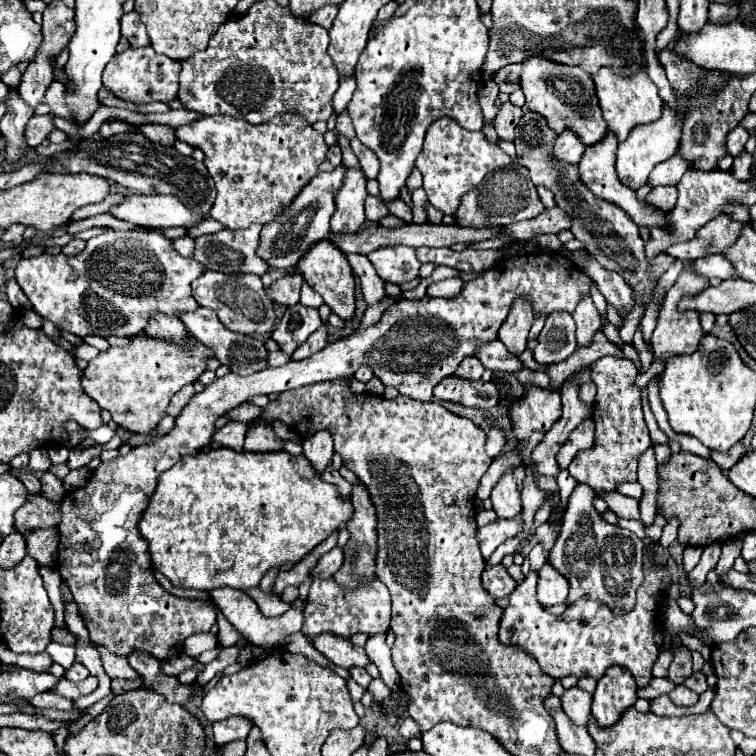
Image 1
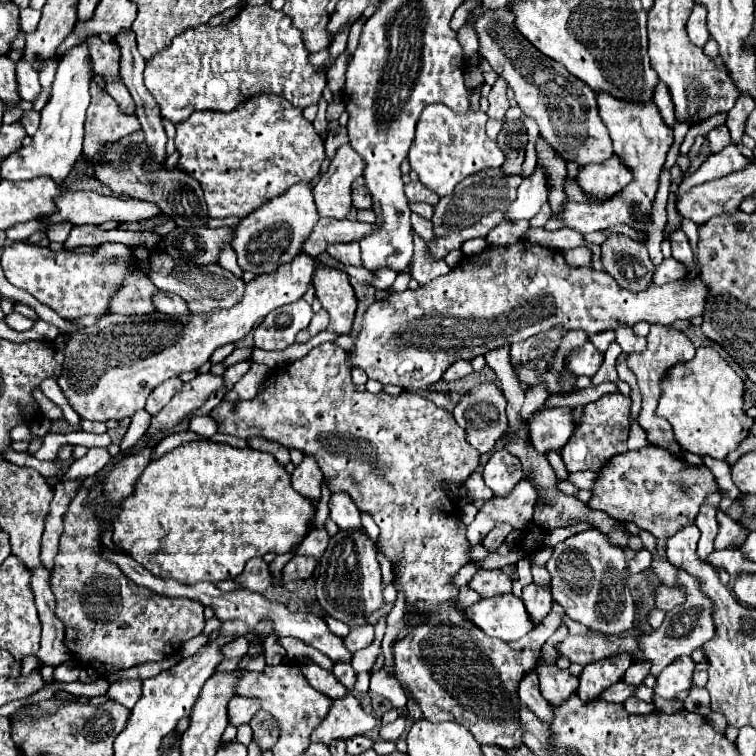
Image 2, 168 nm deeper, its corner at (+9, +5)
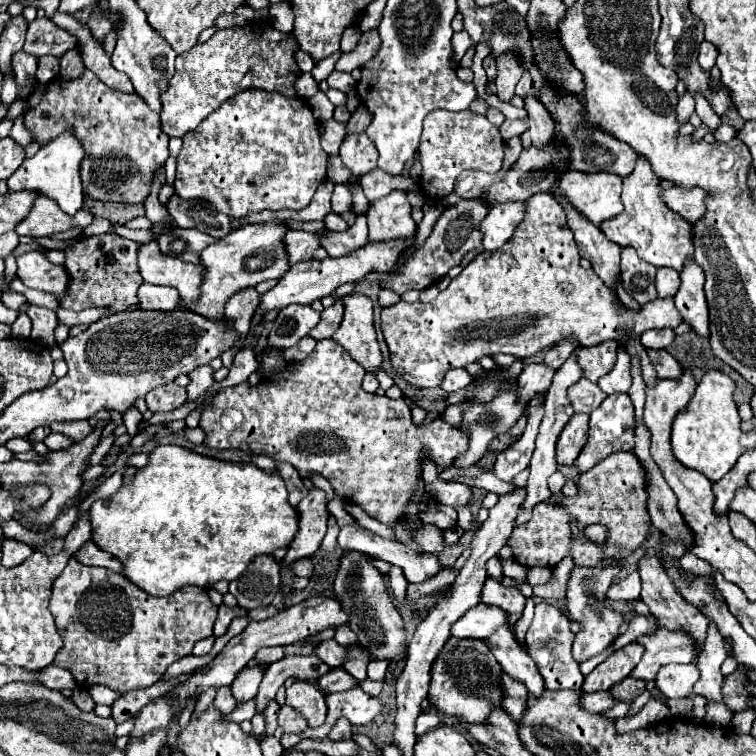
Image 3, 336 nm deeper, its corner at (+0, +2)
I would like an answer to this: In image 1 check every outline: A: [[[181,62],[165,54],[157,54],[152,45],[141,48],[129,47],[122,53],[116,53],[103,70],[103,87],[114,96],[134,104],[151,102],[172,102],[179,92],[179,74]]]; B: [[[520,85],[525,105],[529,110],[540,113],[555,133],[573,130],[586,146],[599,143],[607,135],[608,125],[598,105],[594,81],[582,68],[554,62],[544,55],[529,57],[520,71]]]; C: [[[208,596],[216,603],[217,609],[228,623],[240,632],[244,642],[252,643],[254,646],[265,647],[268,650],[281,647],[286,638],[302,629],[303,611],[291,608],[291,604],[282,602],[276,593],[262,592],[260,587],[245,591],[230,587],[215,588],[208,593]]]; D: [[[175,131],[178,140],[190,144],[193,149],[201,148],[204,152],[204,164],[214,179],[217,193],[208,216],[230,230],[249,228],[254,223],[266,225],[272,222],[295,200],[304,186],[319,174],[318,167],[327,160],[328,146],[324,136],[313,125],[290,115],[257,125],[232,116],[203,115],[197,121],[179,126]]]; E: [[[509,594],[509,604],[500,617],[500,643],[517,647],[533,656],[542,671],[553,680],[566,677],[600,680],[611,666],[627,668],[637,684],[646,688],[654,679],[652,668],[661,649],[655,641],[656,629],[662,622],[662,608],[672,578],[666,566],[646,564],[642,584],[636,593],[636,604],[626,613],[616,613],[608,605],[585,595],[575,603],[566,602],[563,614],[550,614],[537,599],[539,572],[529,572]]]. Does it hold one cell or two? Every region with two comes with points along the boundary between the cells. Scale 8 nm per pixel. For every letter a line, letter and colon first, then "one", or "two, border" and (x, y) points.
A: one
B: one
C: two, border (245, 590), (264, 615), (274, 616), (284, 613), (290, 606)
D: one
E: one

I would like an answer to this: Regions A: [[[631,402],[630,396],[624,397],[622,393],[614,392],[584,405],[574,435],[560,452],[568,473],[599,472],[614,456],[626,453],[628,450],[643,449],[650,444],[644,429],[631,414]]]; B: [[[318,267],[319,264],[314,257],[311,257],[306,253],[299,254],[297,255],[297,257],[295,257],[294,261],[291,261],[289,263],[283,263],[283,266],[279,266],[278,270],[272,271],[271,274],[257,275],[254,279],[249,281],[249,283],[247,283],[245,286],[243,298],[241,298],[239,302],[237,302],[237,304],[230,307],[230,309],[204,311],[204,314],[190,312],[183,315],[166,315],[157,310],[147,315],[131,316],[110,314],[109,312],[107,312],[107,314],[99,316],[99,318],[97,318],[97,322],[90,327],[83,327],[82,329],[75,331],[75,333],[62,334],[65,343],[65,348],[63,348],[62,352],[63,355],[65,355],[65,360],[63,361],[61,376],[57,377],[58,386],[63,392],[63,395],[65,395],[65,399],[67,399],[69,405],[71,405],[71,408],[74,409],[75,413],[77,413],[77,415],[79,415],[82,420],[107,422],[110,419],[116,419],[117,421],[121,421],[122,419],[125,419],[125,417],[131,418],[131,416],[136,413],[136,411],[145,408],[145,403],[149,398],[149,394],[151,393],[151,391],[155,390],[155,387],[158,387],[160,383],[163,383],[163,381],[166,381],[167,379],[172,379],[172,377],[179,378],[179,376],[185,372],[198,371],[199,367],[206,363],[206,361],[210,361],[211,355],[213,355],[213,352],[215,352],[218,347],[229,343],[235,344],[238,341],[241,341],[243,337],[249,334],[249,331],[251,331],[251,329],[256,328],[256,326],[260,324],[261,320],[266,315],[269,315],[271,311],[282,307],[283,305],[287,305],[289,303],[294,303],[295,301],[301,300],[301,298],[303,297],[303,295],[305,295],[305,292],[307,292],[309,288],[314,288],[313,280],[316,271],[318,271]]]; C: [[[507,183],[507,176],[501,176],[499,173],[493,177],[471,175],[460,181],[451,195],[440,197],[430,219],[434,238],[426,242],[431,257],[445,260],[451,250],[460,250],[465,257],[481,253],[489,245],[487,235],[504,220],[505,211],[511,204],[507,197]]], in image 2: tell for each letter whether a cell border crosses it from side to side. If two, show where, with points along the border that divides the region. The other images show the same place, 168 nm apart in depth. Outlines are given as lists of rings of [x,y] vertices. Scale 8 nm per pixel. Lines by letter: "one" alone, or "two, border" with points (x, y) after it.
A: two, border (630, 413), (626, 439), (628, 449)
B: one
C: two, border (485, 238), (481, 236), (469, 238), (460, 249)

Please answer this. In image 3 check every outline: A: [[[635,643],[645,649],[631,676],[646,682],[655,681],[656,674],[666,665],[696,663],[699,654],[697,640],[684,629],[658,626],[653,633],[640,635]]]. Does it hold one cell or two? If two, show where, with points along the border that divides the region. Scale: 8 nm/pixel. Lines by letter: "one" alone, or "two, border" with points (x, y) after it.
A: one

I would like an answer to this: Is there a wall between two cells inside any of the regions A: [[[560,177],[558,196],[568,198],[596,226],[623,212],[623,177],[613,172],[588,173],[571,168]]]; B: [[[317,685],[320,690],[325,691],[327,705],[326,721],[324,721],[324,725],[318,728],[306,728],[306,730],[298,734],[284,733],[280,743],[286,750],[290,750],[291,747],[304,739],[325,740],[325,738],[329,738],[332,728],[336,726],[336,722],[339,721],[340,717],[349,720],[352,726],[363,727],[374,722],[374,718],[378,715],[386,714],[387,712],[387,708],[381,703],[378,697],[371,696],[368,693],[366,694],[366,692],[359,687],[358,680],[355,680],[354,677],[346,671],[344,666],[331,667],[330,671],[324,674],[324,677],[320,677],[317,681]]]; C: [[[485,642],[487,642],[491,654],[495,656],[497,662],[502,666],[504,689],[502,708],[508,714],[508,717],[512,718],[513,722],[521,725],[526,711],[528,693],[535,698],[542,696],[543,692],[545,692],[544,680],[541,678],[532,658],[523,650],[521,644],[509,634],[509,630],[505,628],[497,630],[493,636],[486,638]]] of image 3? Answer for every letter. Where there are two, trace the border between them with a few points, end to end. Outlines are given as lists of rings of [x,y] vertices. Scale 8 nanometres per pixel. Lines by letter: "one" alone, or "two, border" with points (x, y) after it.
A: one
B: two, border (358, 687), (333, 691), (326, 695)
C: two, border (503, 673), (519, 681), (529, 692)

